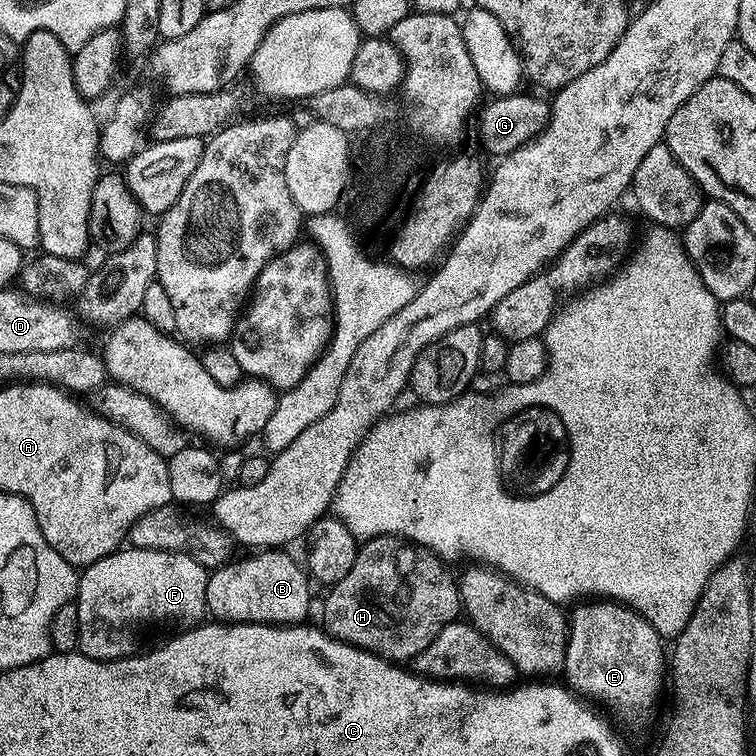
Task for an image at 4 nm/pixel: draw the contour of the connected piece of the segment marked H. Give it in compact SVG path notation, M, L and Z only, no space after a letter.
M373 536L365 539L356 549L354 566L350 574L327 589L323 597L326 604L326 622L323 631L334 640L352 644L373 652L389 662L412 662L446 626L457 623L462 612L460 585L457 577L447 572L445 561L423 548L398 536Z

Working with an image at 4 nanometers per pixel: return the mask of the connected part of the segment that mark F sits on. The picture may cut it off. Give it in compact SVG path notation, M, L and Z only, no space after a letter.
M129 547L128 552L117 550L106 558L83 569L78 576L75 603L79 607L79 651L95 660L122 660L133 655L140 644L140 632L159 624L180 624L181 629L195 628L205 619L206 582L210 572L185 552L163 552Z

